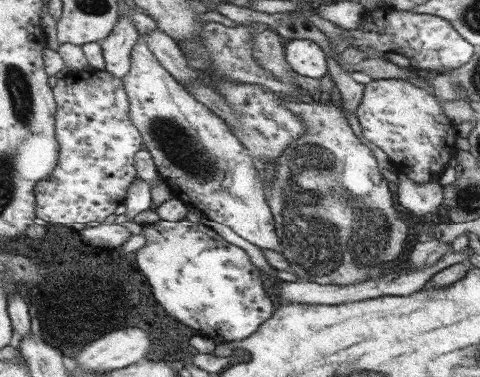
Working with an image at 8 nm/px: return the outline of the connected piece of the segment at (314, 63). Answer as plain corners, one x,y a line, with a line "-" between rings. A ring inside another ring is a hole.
310,39
290,40
285,55
291,67
299,75
320,80
327,75
327,59
323,48

